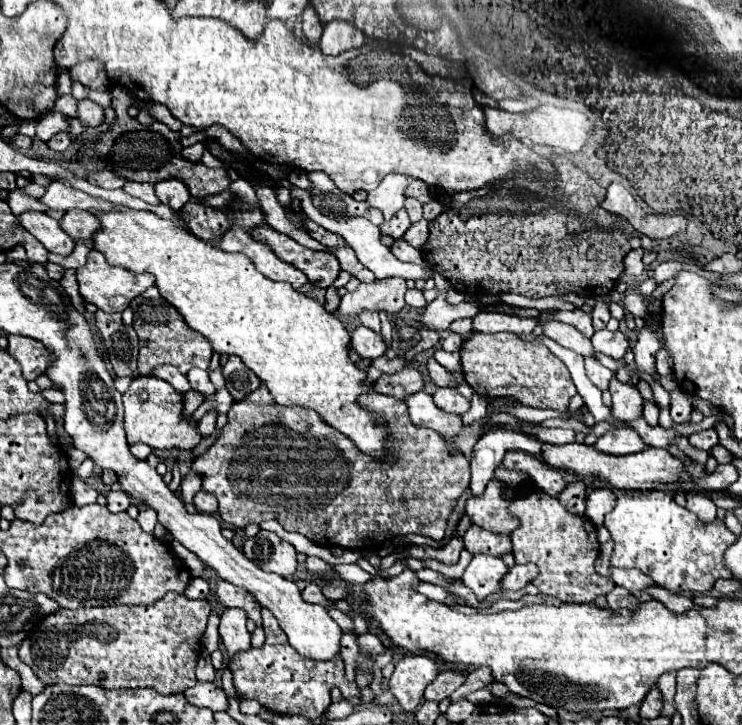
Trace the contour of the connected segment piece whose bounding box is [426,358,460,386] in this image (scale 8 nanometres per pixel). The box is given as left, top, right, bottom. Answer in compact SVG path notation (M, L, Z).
M428 358L426 368L428 368L430 380L432 380L436 386L458 386L458 384L460 384L460 382L454 382L454 380L448 376L446 368L444 368L442 364L438 364L434 358Z

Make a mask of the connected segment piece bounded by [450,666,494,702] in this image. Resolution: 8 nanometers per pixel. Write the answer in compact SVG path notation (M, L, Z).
M482 666L482 668L474 668L472 672L468 672L466 674L466 680L464 680L464 684L450 696L450 700L452 702L458 702L458 700L464 700L468 694L472 694L472 692L476 692L478 688L482 688L486 682L494 682L494 678L492 678L492 674L490 674L490 670L486 670L486 666Z

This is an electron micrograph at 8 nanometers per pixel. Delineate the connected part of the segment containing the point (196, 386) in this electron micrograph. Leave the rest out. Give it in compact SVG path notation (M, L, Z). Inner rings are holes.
M192 368L190 372L188 372L188 382L190 382L190 386L192 386L192 390L196 390L196 392L200 392L200 394L204 394L206 398L212 398L214 396L214 386L212 386L212 382L210 382L210 378L208 378L208 370L202 370L202 368Z

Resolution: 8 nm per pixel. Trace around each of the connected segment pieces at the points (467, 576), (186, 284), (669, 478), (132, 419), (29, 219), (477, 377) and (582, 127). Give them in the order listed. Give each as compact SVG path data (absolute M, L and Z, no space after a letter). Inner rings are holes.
M474 556L460 580L476 594L478 600L484 600L488 594L500 590L498 582L506 570L508 566L496 556Z
M114 206L110 212L92 210L102 228L94 234L94 248L100 250L108 264L120 266L130 272L150 272L156 276L156 288L162 298L172 304L184 322L210 340L214 352L226 356L240 356L242 362L268 386L274 400L282 406L304 406L316 410L324 422L340 430L344 436L374 458L384 454L386 428L376 424L376 416L358 406L358 394L370 388L362 386L366 372L358 370L348 360L348 330L342 322L326 312L322 304L294 290L286 282L274 282L262 276L244 254L230 254L214 244L208 244L184 228L178 228L172 220L160 218L154 212L132 210L128 206Z
M542 442L542 452L540 452L542 460L558 470L566 470L566 472L574 472L576 476L598 476L604 480L608 480L614 488L620 490L654 490L662 484L668 482L680 482L680 476L684 470L690 472L690 478L698 478L698 474L704 474L704 464L696 464L692 462L688 468L684 462L680 462L678 458L674 458L672 454L668 454L664 448L654 448L648 446L646 450L638 452L638 454L628 454L628 456L610 456L594 450L588 444L550 444L550 442Z
M138 376L132 380L130 388L122 394L124 398L124 430L128 444L144 442L158 450L182 448L192 450L200 444L198 430L192 426L190 420L182 418L182 396L164 380L154 376ZM148 392L148 400L142 400L140 394Z
M24 212L20 224L48 250L60 256L72 254L76 242L58 226L58 220L52 220L44 212Z
M474 332L468 340L464 340L460 358L464 380L484 398L512 396L524 406L566 410L570 398L576 394L576 386L568 374L568 368L558 356L554 356L544 344L526 342L510 332Z
M542 102L536 108L532 108L528 112L520 112L520 114L512 114L512 112L506 112L502 108L490 108L490 106L484 106L482 110L486 116L486 128L494 136L512 134L514 138L524 140L524 142L546 144L546 146L554 146L554 148L566 148L568 152L578 152L586 144L588 132L592 128L592 122L582 112L562 108L562 106L554 106L548 102Z

